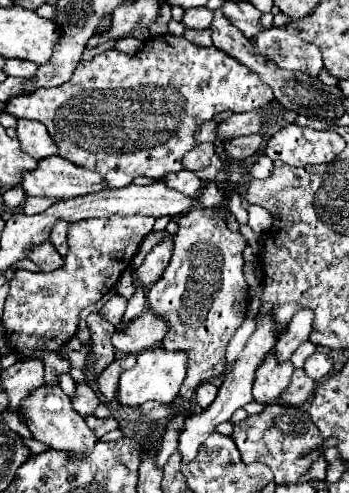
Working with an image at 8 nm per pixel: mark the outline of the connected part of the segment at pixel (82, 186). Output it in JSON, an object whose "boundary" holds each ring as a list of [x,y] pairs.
{"boundary":[[[61,156],[43,158],[37,162],[35,170],[21,172],[21,186],[27,196],[51,198],[71,198],[105,188],[97,172],[79,168]]]}

